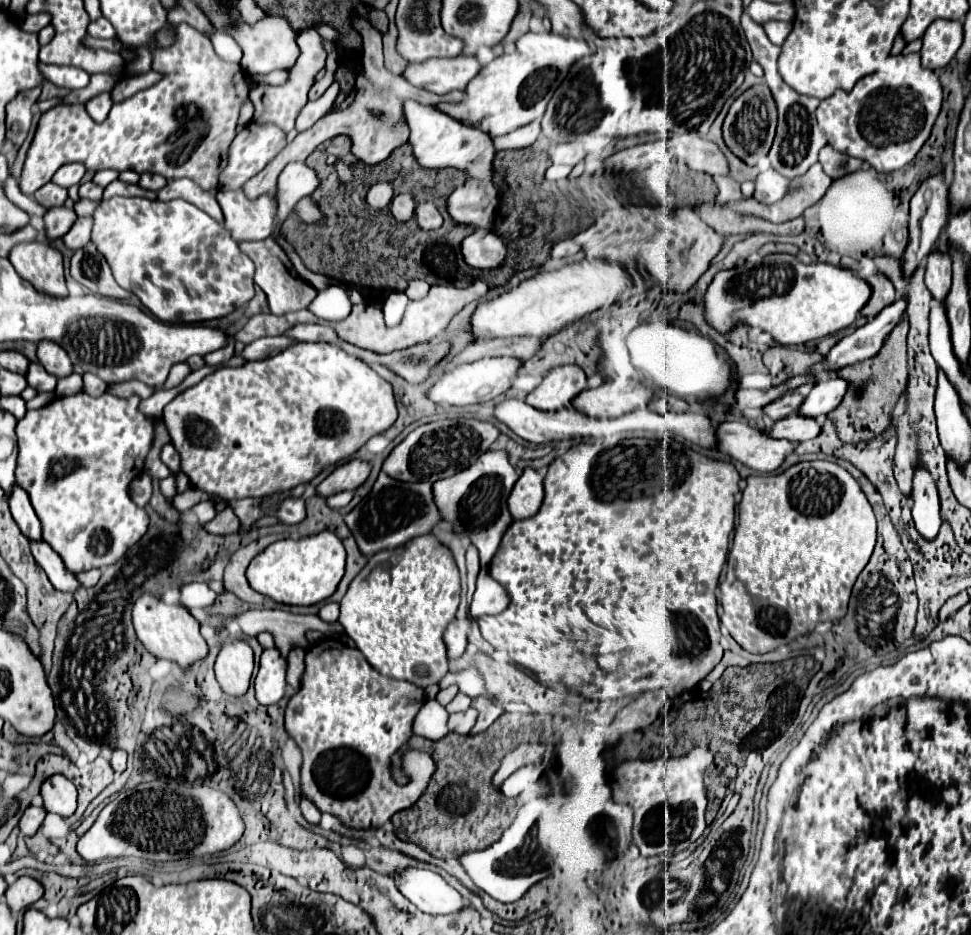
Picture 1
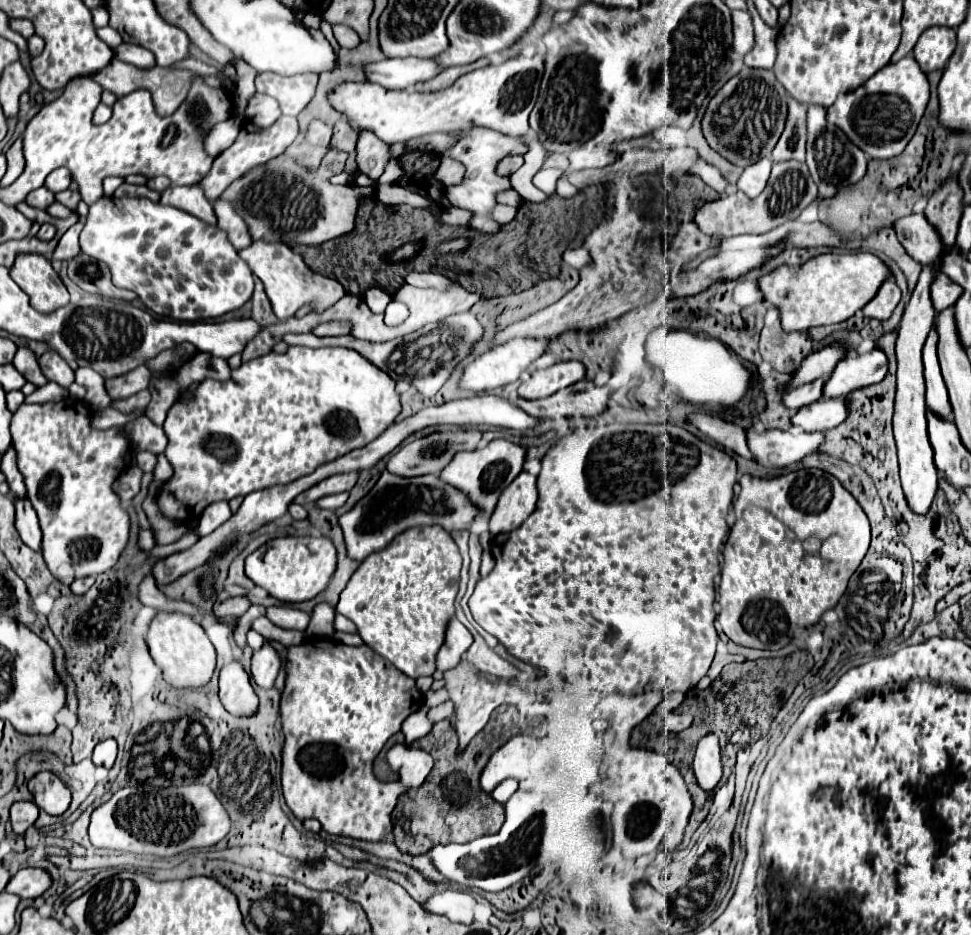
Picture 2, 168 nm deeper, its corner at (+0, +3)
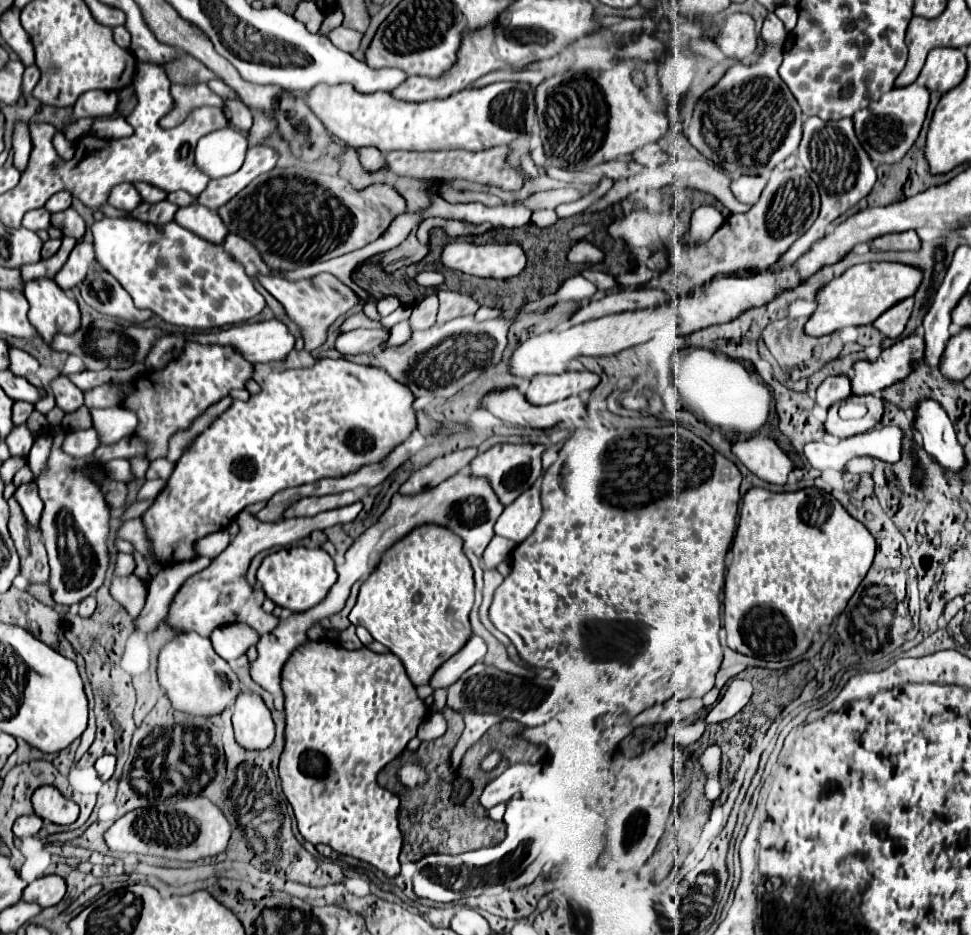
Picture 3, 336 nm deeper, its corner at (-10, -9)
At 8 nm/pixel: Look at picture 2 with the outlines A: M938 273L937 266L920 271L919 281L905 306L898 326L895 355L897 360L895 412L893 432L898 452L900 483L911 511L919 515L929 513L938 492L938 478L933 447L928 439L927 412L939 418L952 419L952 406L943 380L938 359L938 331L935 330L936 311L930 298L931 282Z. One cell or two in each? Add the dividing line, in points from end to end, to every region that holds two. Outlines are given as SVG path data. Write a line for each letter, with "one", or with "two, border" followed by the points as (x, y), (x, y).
A: two, border (933, 326), (927, 333), (922, 348), (925, 404), (928, 410)

